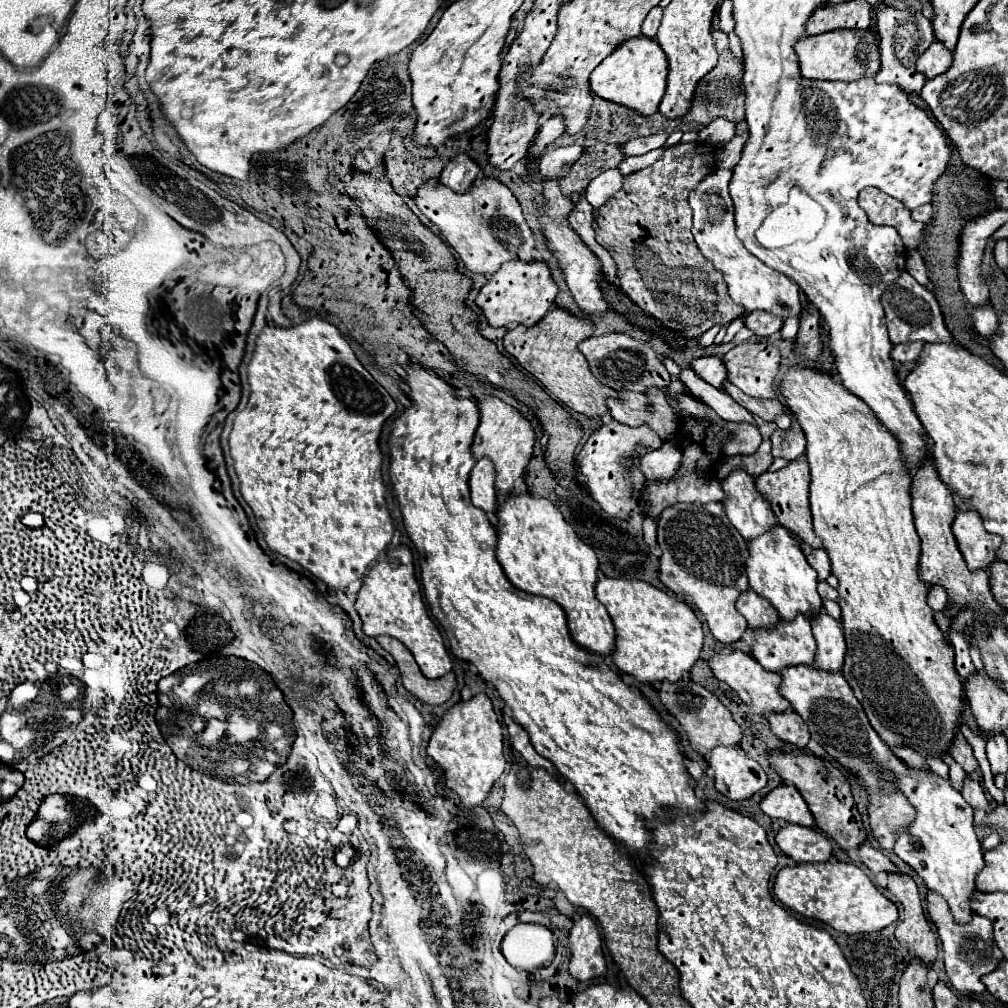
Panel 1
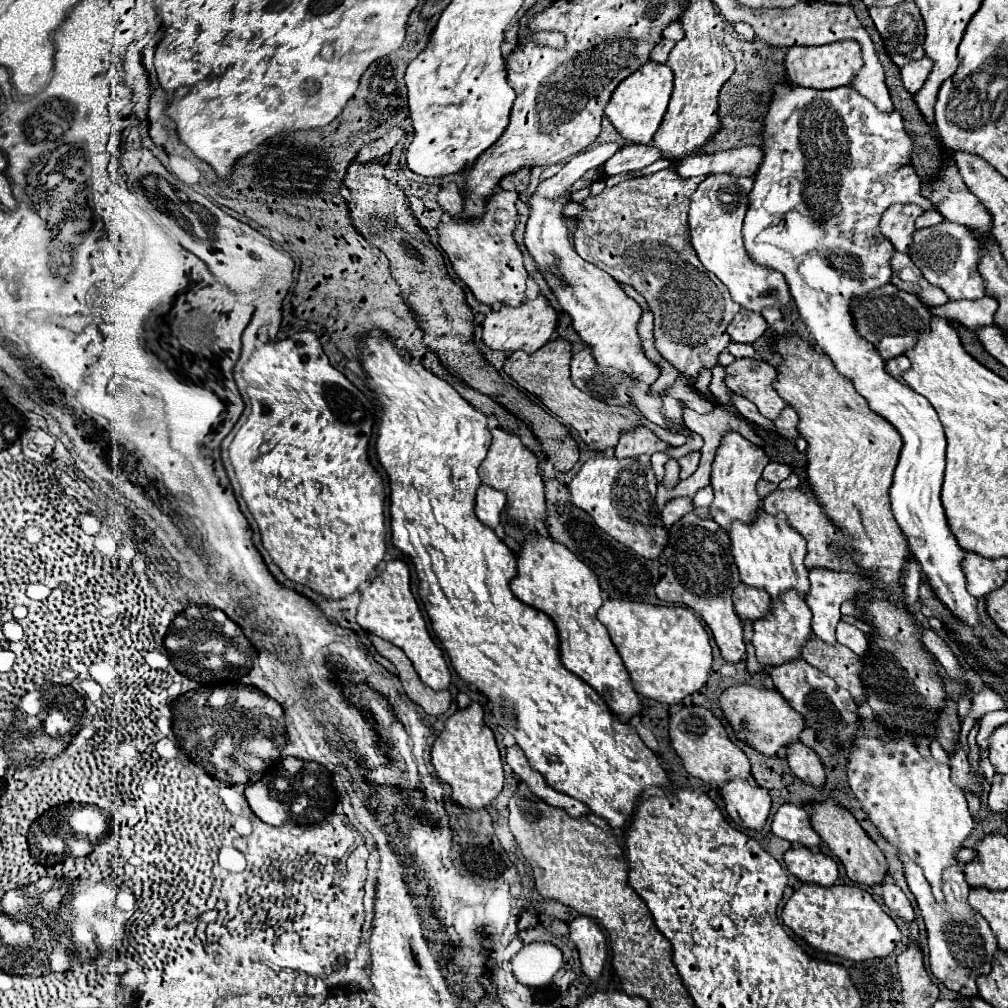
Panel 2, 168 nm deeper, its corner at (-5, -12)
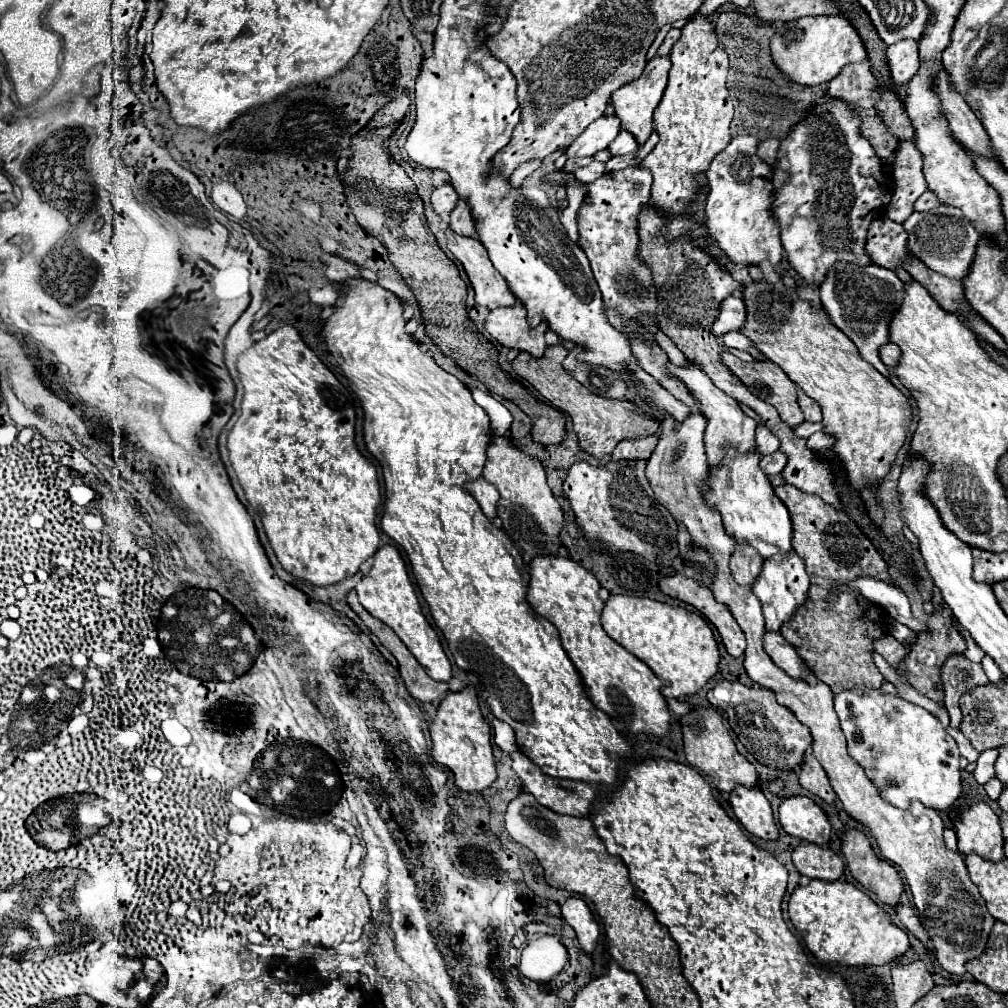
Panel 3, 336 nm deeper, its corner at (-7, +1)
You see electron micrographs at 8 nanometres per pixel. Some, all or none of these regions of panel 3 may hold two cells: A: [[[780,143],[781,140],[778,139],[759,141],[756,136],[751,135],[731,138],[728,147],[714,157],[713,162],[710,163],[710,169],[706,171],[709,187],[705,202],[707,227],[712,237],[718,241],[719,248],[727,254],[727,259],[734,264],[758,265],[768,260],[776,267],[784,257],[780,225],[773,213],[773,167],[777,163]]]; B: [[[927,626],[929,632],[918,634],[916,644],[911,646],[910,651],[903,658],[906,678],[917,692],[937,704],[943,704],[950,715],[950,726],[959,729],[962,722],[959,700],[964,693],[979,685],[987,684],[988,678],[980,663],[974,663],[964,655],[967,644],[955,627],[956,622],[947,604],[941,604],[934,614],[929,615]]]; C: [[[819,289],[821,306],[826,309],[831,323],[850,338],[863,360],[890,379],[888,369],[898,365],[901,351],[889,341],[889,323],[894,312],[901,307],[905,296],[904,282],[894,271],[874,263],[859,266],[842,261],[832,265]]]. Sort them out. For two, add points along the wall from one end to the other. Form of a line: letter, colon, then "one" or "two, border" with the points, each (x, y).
A: two, border (761, 141), (757, 145), (757, 155), (772, 167)
B: two, border (963, 654), (953, 653), (941, 666), (940, 684), (943, 689), (943, 703)
C: two, border (889, 341), (878, 350), (879, 358), (888, 368)

